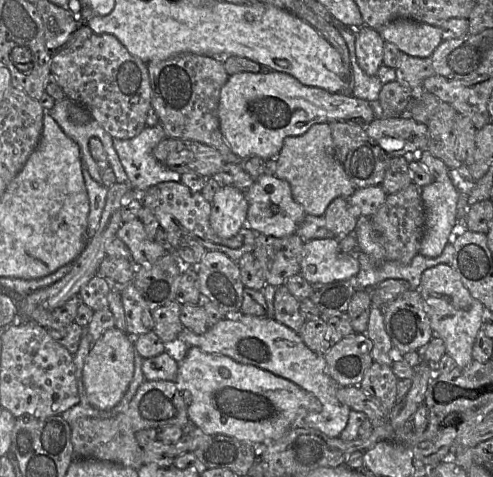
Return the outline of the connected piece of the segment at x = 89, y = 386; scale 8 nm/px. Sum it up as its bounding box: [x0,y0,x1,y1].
[83,327,135,410]

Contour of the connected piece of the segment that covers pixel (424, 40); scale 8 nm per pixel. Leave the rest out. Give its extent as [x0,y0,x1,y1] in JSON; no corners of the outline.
[377,18,443,58]

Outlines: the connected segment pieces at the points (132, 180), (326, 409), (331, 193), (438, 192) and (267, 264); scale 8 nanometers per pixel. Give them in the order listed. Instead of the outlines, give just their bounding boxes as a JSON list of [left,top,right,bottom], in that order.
[[113,123,181,194],[178,313,351,438],[275,123,357,215],[419,175,460,258],[253,234,305,287]]

